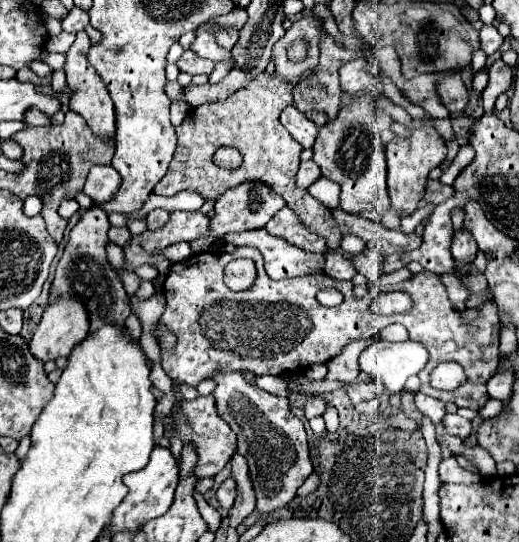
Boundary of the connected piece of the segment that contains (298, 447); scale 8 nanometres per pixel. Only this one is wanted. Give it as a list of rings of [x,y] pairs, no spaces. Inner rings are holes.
[[[237,371],[215,373],[215,405],[219,417],[237,435],[237,453],[247,459],[249,477],[257,495],[255,513],[271,513],[285,507],[303,485],[303,481],[313,473],[309,459],[309,443],[303,423],[293,415],[287,397],[271,395],[243,379]]]

